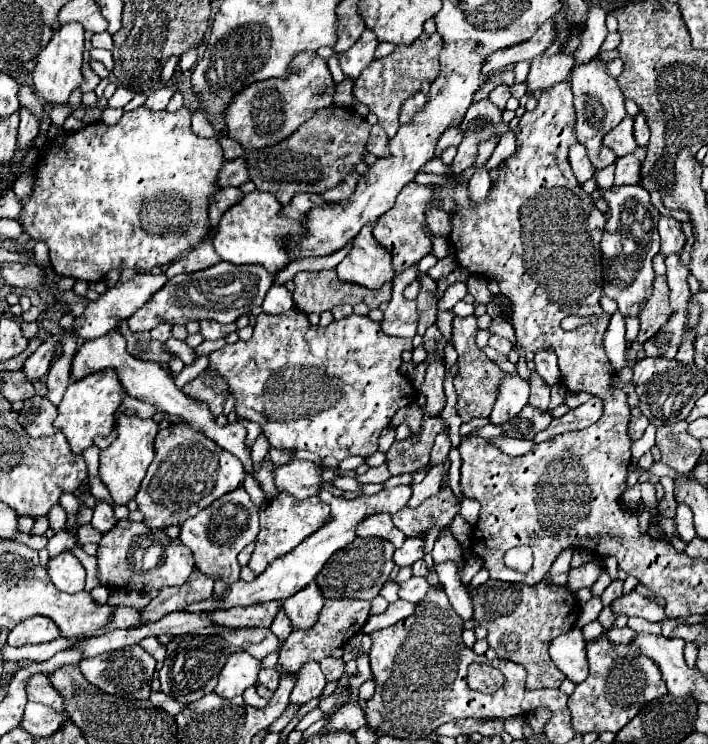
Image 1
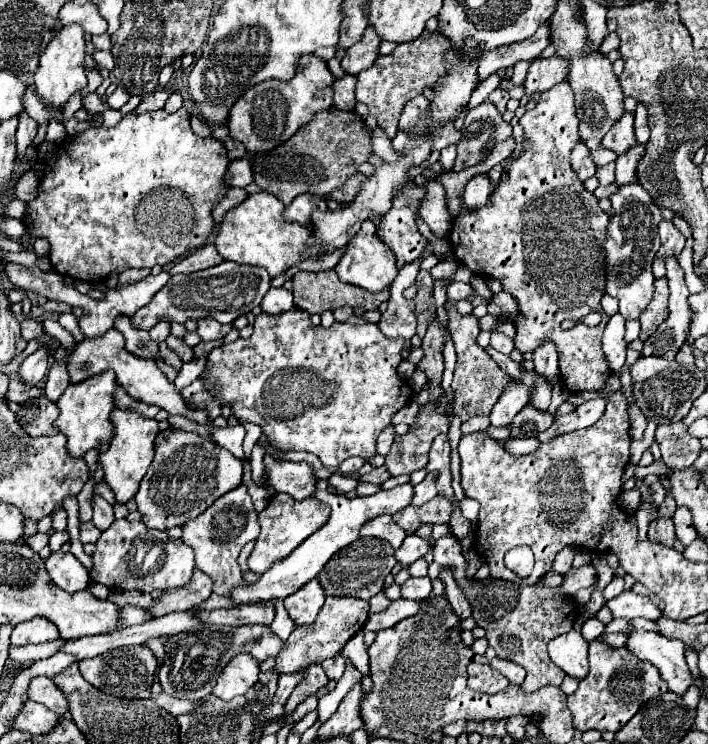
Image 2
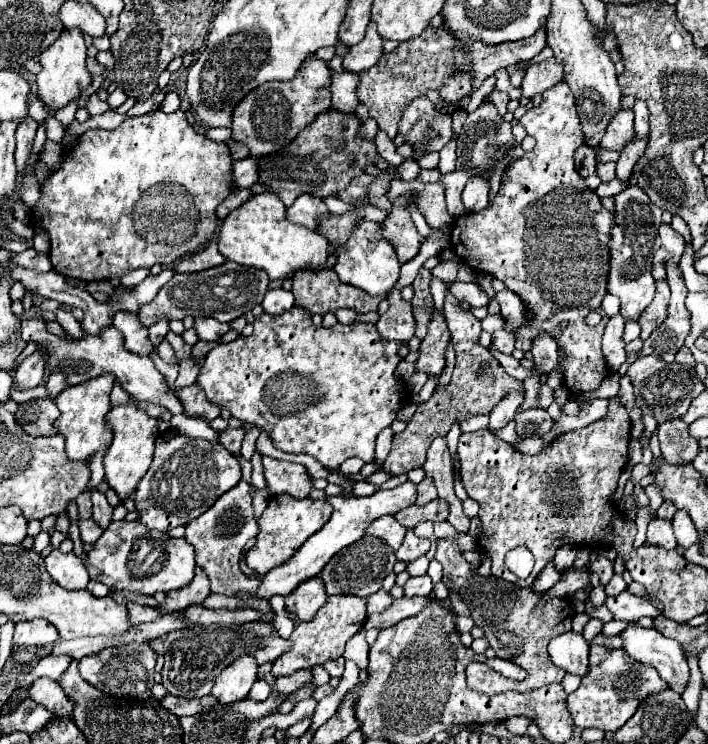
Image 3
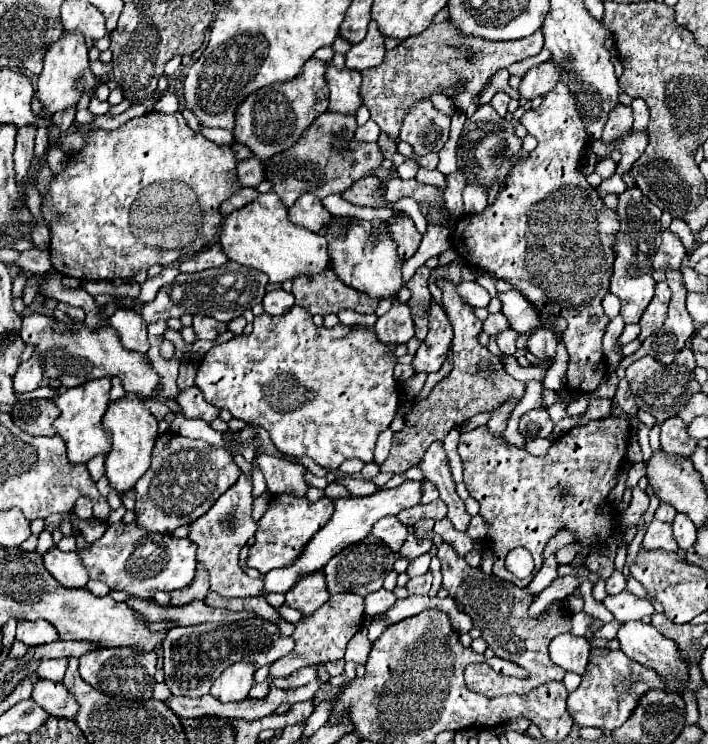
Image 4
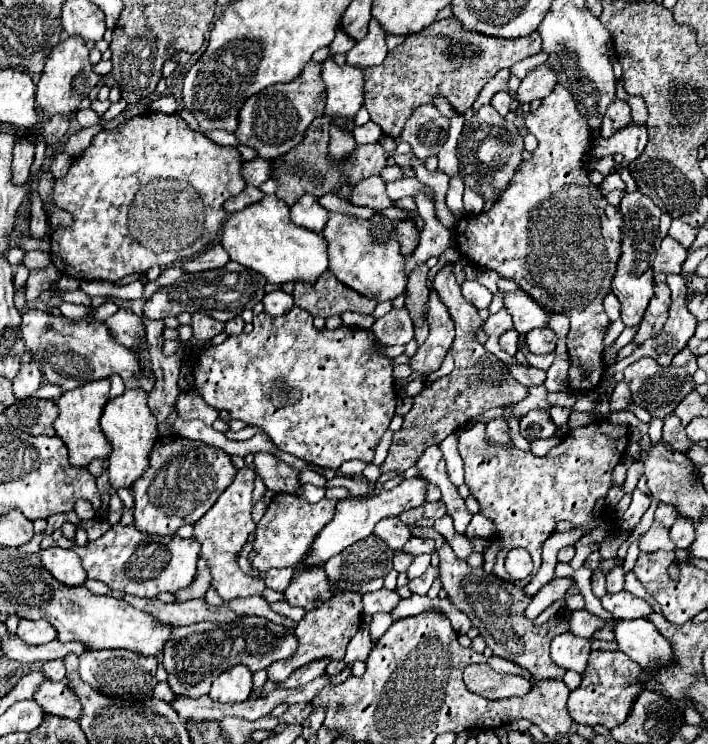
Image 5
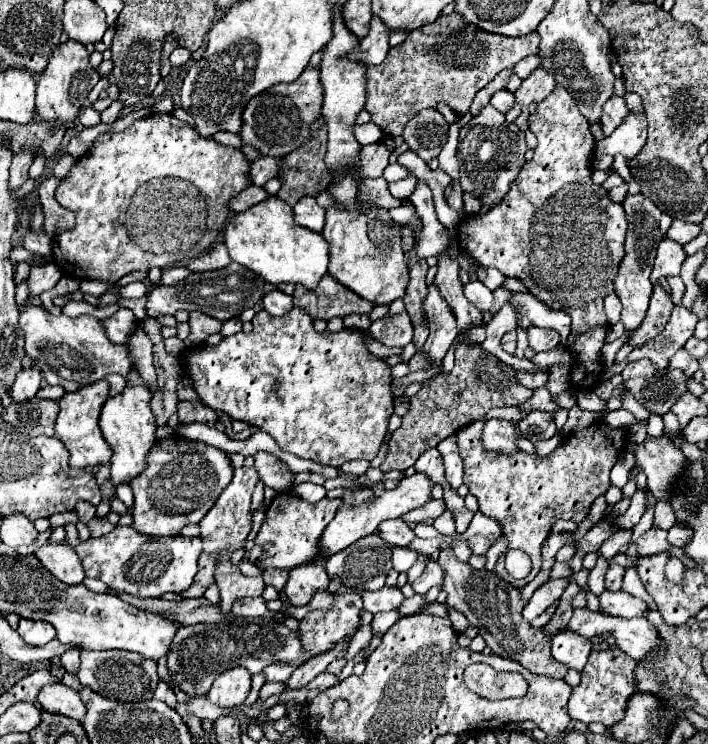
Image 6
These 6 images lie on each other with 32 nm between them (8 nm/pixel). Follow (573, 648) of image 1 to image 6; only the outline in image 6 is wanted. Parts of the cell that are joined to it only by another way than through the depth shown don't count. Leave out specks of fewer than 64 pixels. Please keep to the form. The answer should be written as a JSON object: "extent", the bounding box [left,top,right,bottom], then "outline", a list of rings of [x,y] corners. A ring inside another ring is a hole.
{"extent":[552,630,592,672],"outline":[[[564,630],[552,638],[552,656],[560,664],[582,672],[588,660],[588,650],[592,648],[592,642],[584,636],[576,636],[572,630]]]}

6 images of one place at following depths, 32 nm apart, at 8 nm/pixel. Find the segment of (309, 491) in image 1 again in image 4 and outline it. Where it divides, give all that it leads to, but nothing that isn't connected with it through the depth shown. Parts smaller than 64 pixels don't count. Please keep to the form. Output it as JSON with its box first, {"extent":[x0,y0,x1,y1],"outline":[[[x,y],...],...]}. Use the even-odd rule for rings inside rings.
{"extent":[258,454,308,496],"outline":[[[258,454],[258,464],[266,476],[268,490],[272,494],[292,494],[292,496],[306,496],[308,482],[304,480],[306,468],[302,464],[292,464],[268,454]]]}

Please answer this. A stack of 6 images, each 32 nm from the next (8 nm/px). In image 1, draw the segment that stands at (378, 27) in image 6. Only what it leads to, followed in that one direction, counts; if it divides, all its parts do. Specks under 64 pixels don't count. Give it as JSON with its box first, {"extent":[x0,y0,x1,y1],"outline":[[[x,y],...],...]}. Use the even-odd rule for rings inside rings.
{"extent":[340,32,378,80],"outline":[[[364,32],[358,42],[346,50],[344,54],[340,54],[340,68],[344,72],[346,78],[350,80],[356,80],[360,76],[360,72],[374,60],[374,50],[378,46],[378,40],[376,36],[372,36],[372,32]]]}

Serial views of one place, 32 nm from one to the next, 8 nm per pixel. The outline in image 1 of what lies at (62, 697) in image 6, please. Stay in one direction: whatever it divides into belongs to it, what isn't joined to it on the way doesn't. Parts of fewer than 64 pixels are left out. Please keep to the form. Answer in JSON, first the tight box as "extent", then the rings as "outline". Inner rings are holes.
{"extent":[26,674,64,712],"outline":[[[34,674],[26,680],[26,696],[30,702],[42,702],[56,712],[64,712],[64,698],[48,684],[48,678],[42,674]]]}

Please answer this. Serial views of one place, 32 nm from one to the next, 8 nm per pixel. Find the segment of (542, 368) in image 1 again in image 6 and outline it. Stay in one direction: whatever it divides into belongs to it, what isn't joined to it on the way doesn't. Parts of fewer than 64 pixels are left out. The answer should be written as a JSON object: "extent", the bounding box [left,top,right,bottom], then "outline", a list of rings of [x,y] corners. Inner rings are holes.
{"extent":[528,328,560,352],"outline":[[[528,328],[528,346],[534,352],[546,352],[556,348],[560,342],[560,336],[556,330],[550,328]]]}

